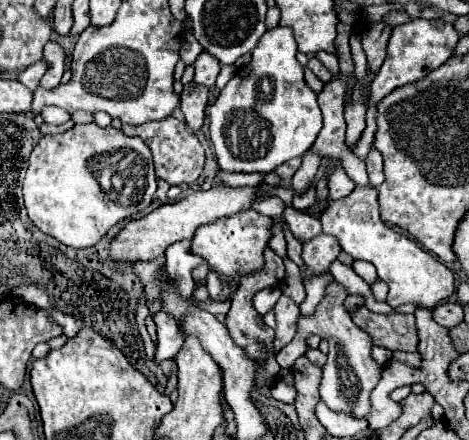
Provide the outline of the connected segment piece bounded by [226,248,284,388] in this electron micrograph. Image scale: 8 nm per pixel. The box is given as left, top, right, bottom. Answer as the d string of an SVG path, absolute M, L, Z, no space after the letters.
M272 248L266 250L264 258L266 258L266 266L260 272L242 278L236 294L232 296L232 306L230 306L230 312L226 316L226 326L230 330L230 336L232 336L234 344L238 344L244 350L244 354L250 356L250 360L254 360L254 364L258 366L258 372L254 376L254 384L258 384L258 388L272 386L276 382L278 372L280 372L280 366L278 366L276 354L274 354L274 346L272 346L274 330L268 328L268 326L260 326L260 316L252 306L252 298L254 298L256 292L260 292L264 288L278 286L284 280L284 262L282 262L282 258L278 254L274 254Z

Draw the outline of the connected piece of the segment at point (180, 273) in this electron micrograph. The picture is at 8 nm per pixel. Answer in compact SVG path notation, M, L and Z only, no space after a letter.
M180 240L166 250L166 272L174 280L176 294L184 300L194 294L192 270L202 262L200 256L190 252L190 244L190 240Z

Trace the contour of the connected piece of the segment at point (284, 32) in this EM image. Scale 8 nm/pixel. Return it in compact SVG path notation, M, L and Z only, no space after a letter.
M282 26L260 38L250 64L234 74L210 106L210 140L216 162L226 172L272 172L286 160L310 150L320 128L322 112L296 60L294 34Z

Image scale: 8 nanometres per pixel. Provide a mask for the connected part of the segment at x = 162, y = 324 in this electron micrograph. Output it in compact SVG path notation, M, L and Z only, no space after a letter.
M158 312L154 316L154 322L158 326L158 352L156 352L156 362L160 364L166 358L174 358L180 346L184 344L184 338L178 334L178 326L174 316L170 312Z

